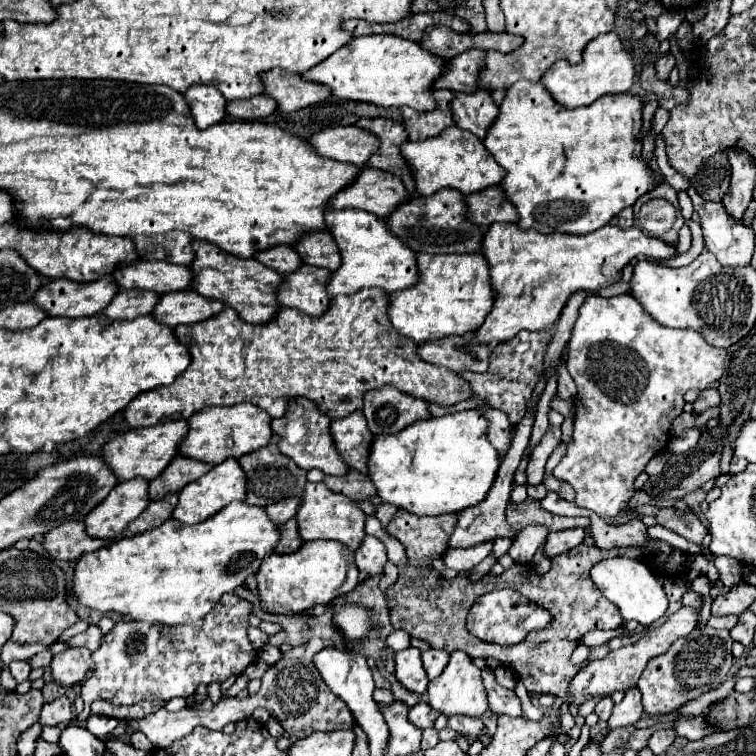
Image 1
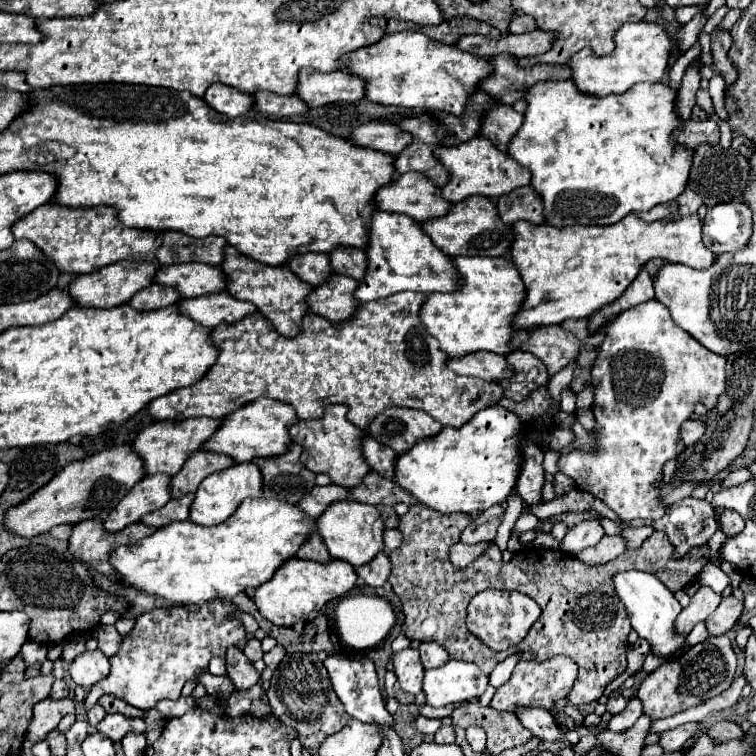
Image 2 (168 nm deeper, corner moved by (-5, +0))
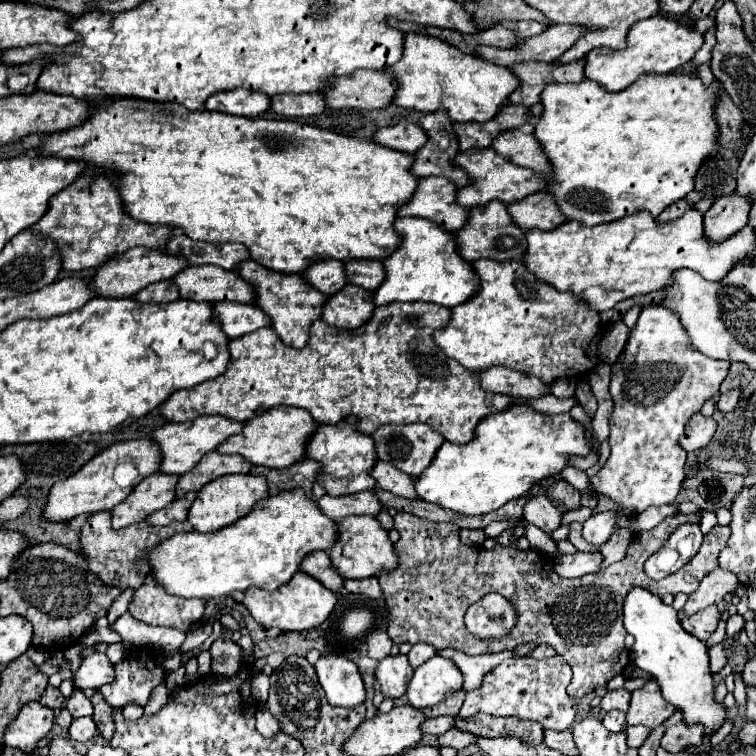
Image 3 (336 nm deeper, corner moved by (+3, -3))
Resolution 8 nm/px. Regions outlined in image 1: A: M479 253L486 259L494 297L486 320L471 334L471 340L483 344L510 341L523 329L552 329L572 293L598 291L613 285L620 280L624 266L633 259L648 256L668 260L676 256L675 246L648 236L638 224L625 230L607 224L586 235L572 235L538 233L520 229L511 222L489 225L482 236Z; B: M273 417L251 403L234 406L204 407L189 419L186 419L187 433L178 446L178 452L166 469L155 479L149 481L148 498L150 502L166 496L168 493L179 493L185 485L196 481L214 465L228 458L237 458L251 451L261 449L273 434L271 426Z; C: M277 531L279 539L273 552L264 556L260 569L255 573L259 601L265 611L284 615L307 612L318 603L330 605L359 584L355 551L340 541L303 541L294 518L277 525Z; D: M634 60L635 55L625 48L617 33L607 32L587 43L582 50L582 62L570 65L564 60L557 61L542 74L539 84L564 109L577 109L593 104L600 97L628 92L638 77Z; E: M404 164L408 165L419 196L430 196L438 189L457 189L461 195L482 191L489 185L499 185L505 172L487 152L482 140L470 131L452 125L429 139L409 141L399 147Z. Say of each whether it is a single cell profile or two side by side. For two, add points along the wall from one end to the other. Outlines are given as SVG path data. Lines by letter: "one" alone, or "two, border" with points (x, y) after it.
A: one
B: two, border (178, 454), (202, 462), (209, 462), (213, 465)
C: two, border (303, 541), (297, 549), (289, 553), (273, 552)
D: one
E: one

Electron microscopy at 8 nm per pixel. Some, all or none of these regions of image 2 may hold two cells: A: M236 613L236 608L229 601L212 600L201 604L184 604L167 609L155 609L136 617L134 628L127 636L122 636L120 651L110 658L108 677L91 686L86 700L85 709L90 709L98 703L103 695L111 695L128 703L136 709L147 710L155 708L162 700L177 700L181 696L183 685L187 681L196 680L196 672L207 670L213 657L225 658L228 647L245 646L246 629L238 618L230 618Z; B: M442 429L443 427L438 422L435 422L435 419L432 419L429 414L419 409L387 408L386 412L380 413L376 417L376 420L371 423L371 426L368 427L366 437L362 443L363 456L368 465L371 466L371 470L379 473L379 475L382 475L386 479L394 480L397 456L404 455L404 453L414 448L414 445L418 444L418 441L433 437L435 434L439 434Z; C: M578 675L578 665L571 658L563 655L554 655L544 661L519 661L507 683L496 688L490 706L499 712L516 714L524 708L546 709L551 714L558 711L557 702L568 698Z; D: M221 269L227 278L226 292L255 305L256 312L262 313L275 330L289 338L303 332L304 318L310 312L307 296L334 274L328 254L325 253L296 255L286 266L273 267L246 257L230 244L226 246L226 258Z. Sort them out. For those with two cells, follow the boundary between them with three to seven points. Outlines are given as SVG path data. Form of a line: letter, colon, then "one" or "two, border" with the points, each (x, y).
A: one
B: two, border (367, 433), (381, 444), (389, 447), (397, 455)
C: one
D: two, border (285, 266), (299, 277), (313, 288)

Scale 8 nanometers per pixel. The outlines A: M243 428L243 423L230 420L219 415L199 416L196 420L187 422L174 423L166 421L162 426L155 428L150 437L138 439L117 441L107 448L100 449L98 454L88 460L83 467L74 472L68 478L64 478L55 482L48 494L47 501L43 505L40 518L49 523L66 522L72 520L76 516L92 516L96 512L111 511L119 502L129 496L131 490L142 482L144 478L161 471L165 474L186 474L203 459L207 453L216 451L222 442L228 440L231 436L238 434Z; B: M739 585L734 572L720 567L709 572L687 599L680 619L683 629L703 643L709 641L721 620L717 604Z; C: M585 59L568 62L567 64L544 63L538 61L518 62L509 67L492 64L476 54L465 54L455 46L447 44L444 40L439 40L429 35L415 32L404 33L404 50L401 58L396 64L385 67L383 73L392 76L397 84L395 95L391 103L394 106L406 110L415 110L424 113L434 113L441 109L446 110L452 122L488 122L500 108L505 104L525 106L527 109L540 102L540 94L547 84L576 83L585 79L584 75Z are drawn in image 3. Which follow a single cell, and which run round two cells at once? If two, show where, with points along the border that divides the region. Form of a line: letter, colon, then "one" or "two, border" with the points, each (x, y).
A: two, border (150, 437), (159, 448), (159, 470)
B: two, border (716, 605), (707, 605), (691, 615), (682, 616)
C: two, border (509, 67), (508, 69), (518, 80), (518, 85), (508, 96), (508, 102)

